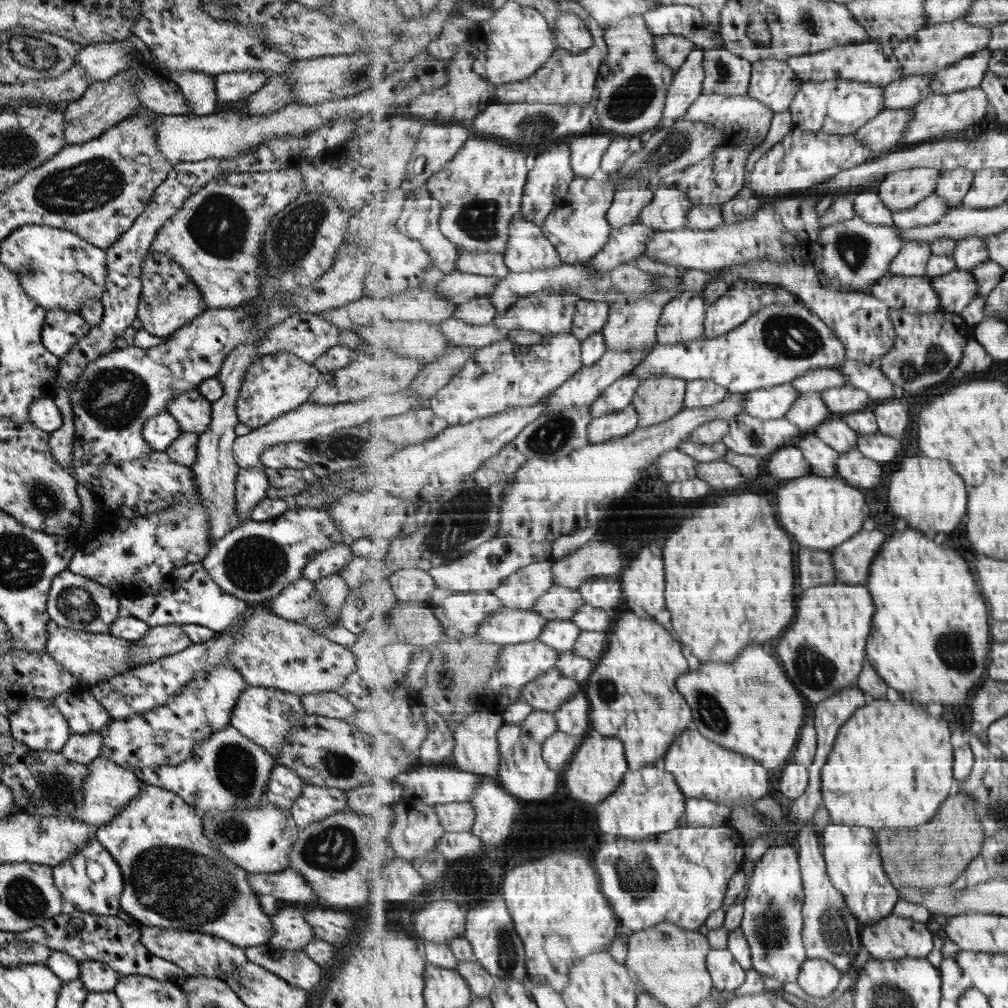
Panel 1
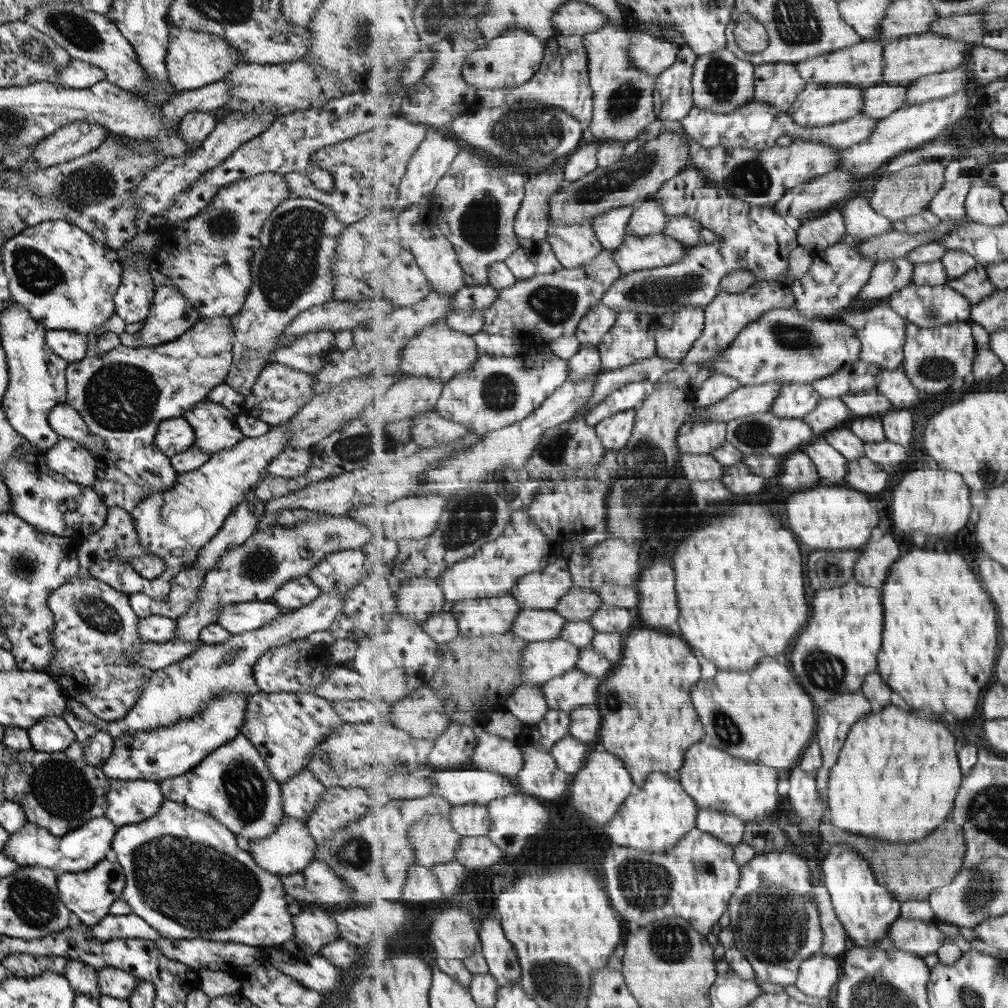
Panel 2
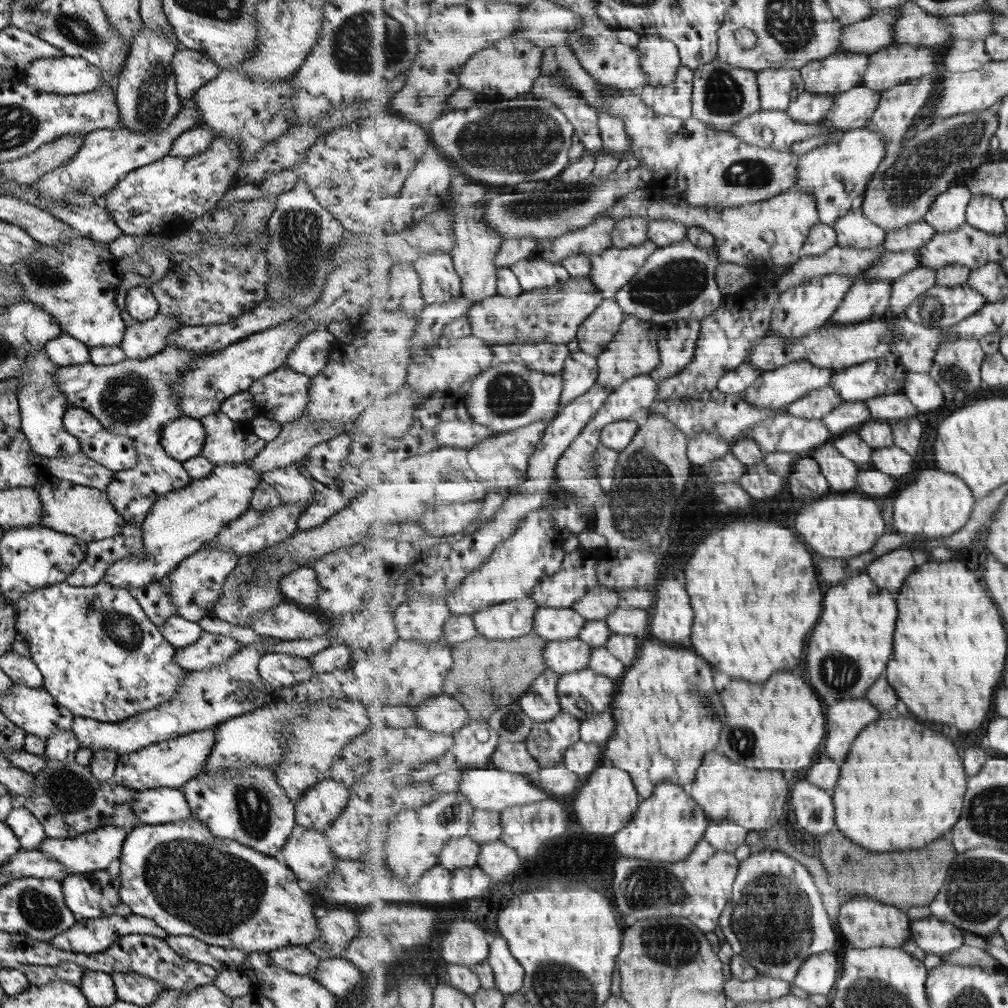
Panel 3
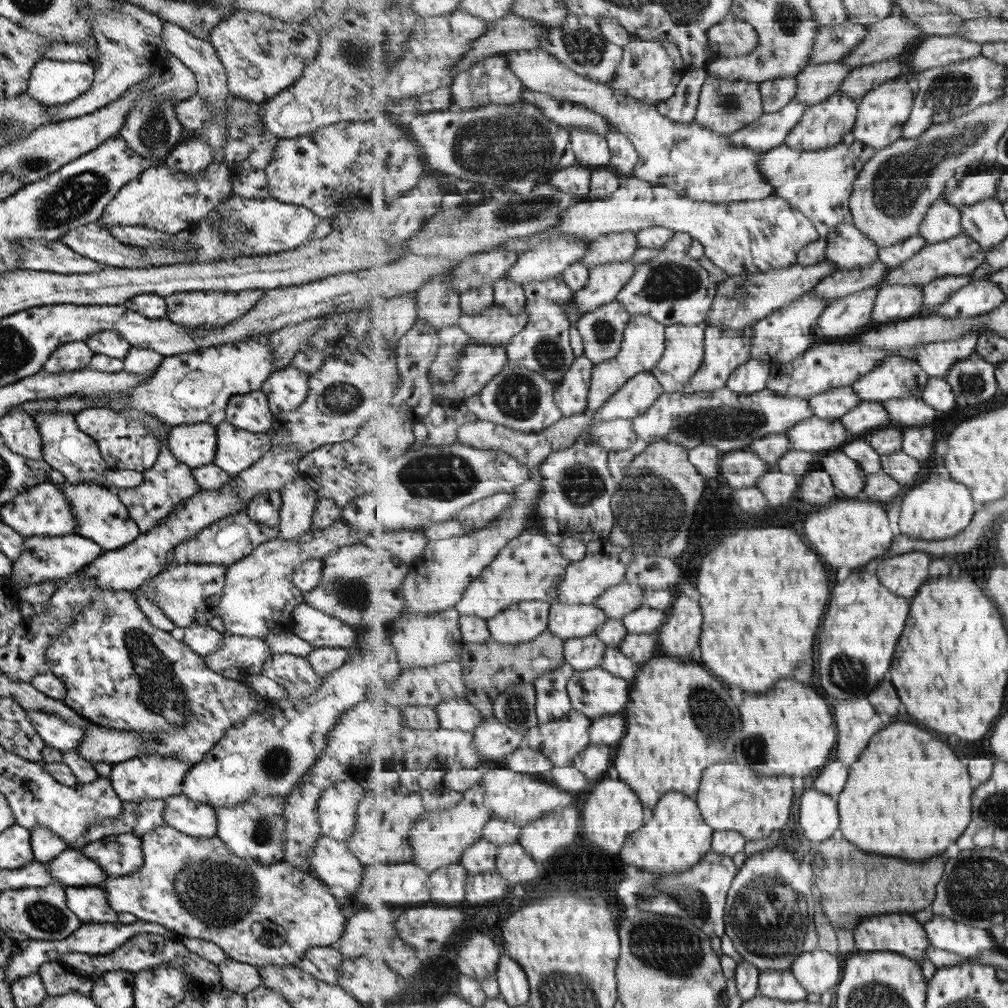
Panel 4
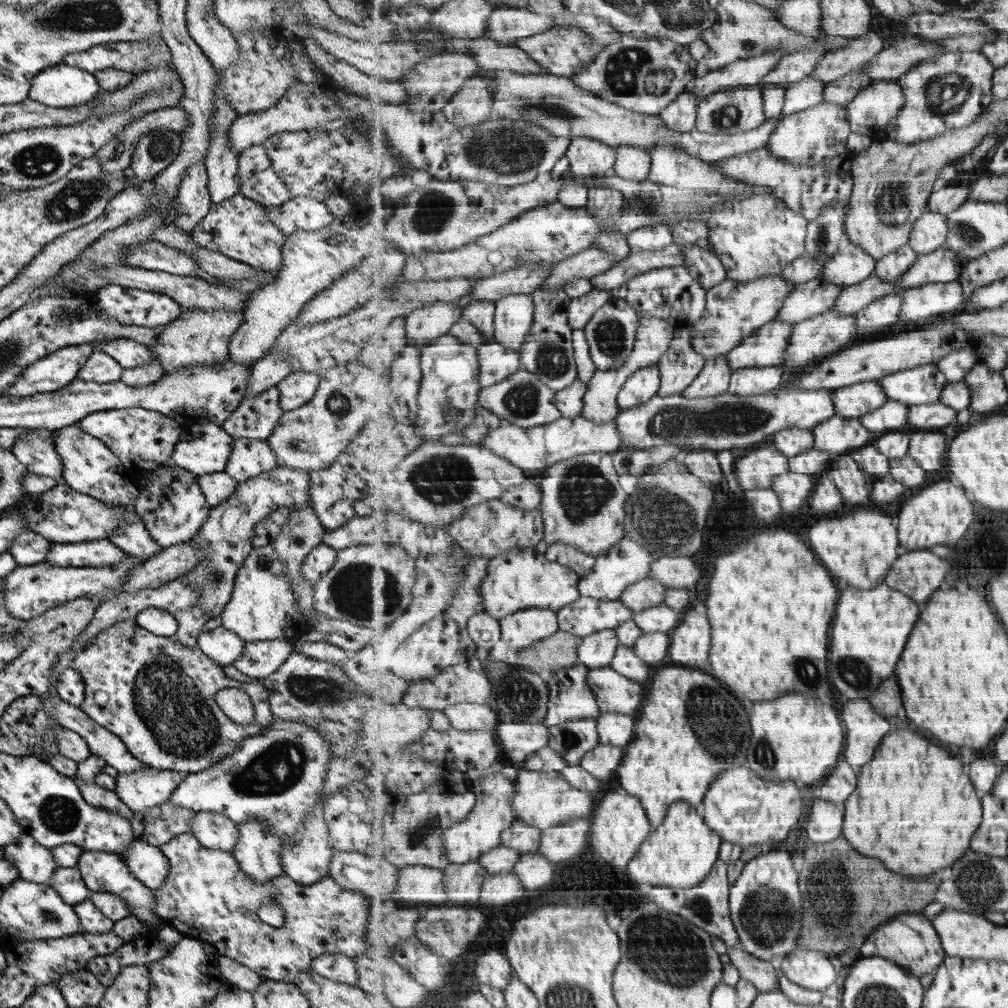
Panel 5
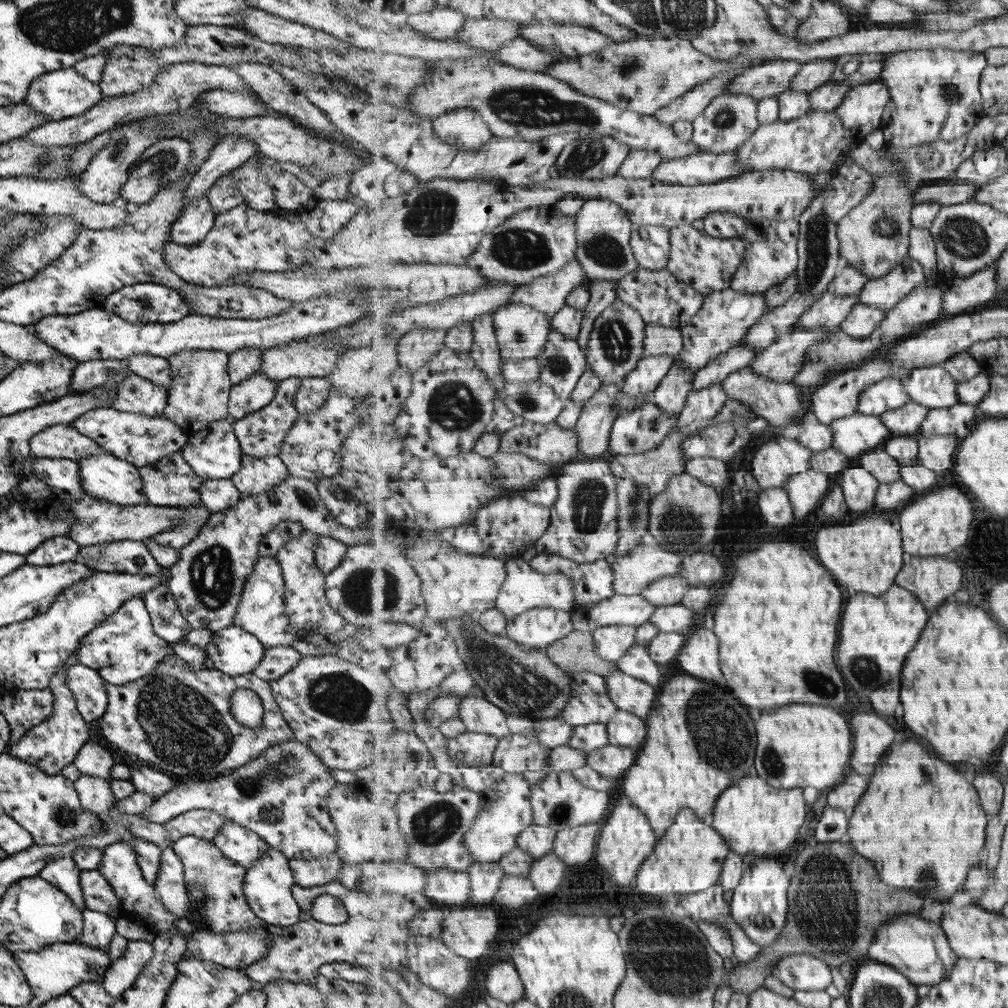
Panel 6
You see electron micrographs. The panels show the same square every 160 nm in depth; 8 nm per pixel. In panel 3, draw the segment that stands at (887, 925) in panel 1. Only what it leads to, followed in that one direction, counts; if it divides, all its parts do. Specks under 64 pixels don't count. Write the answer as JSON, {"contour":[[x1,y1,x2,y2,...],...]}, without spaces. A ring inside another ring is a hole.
{"contour":[[931,915,911,922,912,938,929,955,949,954,965,944,964,929]]}

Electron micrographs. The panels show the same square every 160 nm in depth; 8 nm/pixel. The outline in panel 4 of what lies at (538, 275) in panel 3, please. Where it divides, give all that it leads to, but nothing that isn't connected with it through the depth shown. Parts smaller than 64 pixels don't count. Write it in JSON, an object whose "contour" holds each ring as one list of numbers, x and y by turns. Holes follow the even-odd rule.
{"contour":[[563,276,527,281,522,287,528,298,530,323,505,346,508,350,508,358,512,363,540,372,549,380,559,384,576,359,571,348,571,340,569,340,571,321,566,315,566,306,574,298,575,292,564,281]]}

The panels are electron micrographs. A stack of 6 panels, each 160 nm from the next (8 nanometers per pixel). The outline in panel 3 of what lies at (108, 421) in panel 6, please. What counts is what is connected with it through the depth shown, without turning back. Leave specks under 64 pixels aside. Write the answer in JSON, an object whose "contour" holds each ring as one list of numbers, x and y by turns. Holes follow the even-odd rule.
{"contour":[[69,406,63,414,62,425,77,439,80,451,101,466,120,471,134,465,136,452,130,438,104,430,89,412]]}

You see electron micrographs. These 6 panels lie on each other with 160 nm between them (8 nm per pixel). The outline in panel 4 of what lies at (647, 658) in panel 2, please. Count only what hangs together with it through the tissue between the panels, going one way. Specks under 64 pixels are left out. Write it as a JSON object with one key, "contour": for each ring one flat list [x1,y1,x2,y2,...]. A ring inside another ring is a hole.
{"contour":[[662,652,641,666,637,678,631,684,630,702,623,714,627,716,627,736,615,747,614,755,613,766,620,779,632,786,648,813,657,806,664,794,671,791,684,792,697,800,705,769,725,760,731,762,731,752,743,734,739,708,731,704,731,696,727,688,723,688,723,682,711,676,710,670,703,663,677,659]]}

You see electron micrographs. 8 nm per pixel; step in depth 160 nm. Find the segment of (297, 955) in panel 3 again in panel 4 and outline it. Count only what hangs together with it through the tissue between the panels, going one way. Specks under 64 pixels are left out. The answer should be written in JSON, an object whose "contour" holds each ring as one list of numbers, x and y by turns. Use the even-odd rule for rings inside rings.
{"contour":[[314,946,307,948,304,955,301,955,301,958,296,960,293,965,317,980,335,985,338,968,343,959,344,956,339,954,339,951,333,946]]}

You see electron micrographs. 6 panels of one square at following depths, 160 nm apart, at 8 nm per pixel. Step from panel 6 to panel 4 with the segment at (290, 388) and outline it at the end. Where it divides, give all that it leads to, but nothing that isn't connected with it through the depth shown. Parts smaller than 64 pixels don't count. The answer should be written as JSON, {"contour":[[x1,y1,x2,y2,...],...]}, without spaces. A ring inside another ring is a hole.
{"contour":[[260,390,229,398,224,410,225,421,252,433,266,433,273,417,267,408,267,399]]}

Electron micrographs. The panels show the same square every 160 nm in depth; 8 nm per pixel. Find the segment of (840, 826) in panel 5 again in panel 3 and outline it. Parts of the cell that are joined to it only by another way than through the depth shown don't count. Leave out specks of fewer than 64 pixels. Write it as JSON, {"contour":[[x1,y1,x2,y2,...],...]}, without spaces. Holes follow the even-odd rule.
{"contour":[[807,779,794,781,790,800,797,825,807,835,817,834,816,840,822,841,823,836,837,829,836,805,829,790]]}

